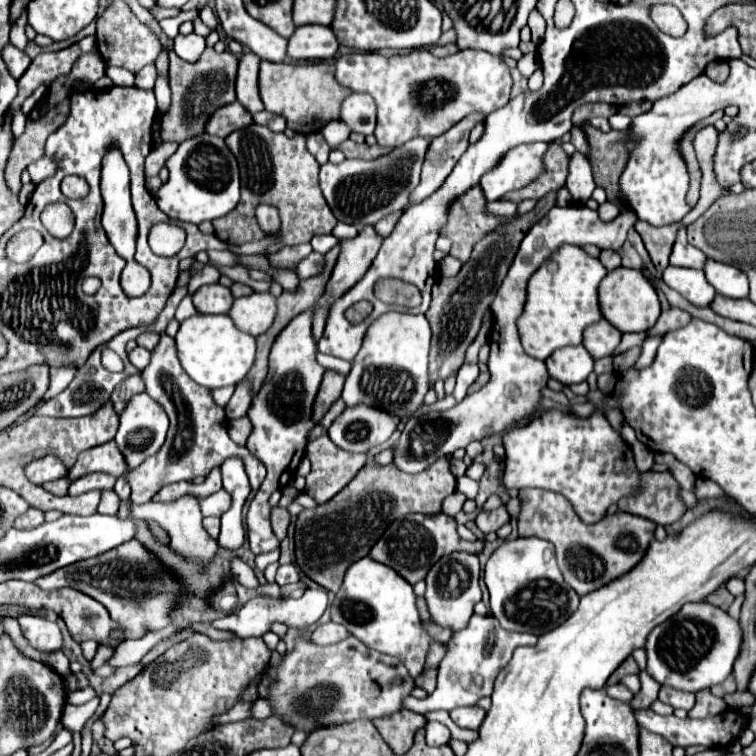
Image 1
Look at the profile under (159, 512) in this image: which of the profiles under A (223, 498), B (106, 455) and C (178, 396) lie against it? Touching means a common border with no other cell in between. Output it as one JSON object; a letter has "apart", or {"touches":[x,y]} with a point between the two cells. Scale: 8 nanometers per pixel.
{"A":{"touches":[200,509]},"B":"apart","C":{"touches":[142,503]}}

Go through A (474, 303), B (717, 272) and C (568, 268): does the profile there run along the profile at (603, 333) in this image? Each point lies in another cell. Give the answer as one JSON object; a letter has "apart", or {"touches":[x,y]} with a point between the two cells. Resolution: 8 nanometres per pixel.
{"A":"apart","B":"apart","C":{"touches":[587,327]}}

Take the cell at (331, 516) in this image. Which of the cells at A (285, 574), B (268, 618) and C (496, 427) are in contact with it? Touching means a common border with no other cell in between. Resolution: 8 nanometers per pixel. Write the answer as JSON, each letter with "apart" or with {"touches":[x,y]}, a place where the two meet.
{"A":{"touches":[297,567]},"B":{"touches":[325,589]},"C":{"touches":[416,472]}}

